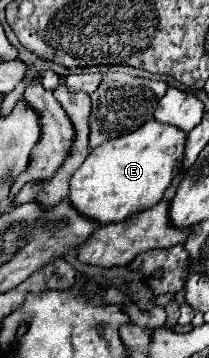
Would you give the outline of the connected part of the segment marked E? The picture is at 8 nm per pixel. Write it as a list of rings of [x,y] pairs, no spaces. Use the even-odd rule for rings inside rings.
[[[149,120],[141,130],[103,142],[85,158],[69,180],[69,202],[85,218],[103,224],[123,222],[131,214],[155,206],[179,174],[185,152],[185,132]]]

